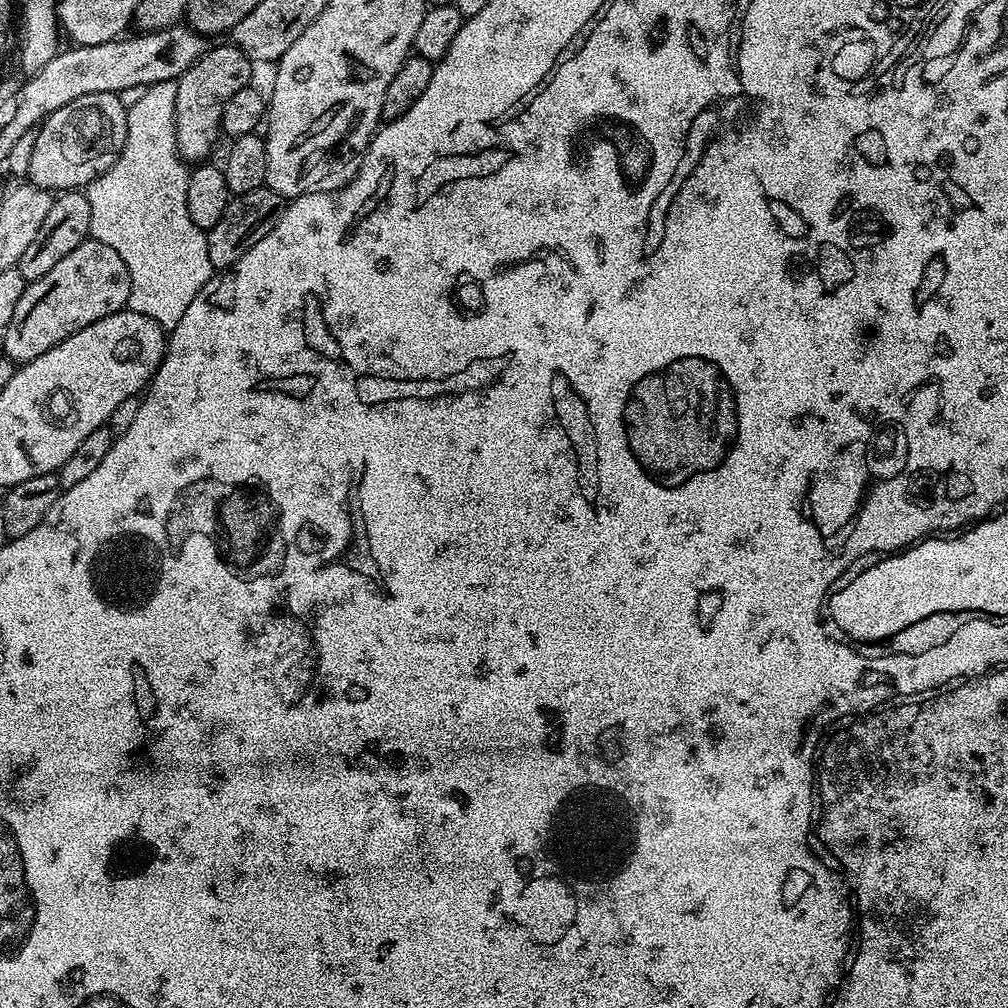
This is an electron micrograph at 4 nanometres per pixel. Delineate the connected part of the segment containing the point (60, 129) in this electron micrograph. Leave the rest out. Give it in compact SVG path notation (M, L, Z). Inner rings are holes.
M117 93L82 94L82 98L74 98L74 102L44 117L37 131L37 141L34 142L27 179L35 188L44 188L53 194L83 189L106 170L110 170L110 166L114 166L126 142L127 133L128 108L121 102Z

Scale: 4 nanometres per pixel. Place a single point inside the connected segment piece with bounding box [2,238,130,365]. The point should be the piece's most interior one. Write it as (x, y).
(91, 283)

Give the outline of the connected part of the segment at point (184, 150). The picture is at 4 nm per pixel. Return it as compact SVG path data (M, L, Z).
M231 42L209 47L194 61L176 81L174 98L174 122L176 123L176 149L185 162L204 162L209 159L216 139L221 139L220 123L226 102L234 98L238 90L249 87L253 61Z

